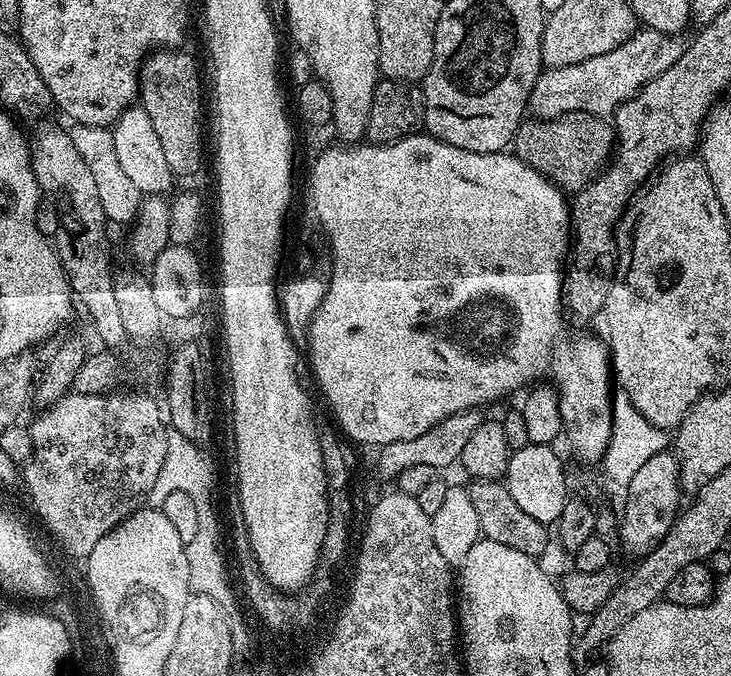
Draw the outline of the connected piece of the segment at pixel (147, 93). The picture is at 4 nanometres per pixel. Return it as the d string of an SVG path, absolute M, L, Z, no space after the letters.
M156 50L140 65L139 107L150 114L159 144L166 154L166 166L176 178L192 176L200 168L200 68L196 60L184 50Z

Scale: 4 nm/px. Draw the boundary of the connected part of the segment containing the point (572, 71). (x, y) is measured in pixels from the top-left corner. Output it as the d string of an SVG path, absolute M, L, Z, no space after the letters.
M641 27L629 40L622 42L622 46L606 54L586 58L586 62L541 71L528 99L531 115L550 120L572 111L588 111L598 116L615 113L621 104L636 95L644 85L658 78L662 70L670 70L670 66L682 58L686 44L680 39L676 34Z

